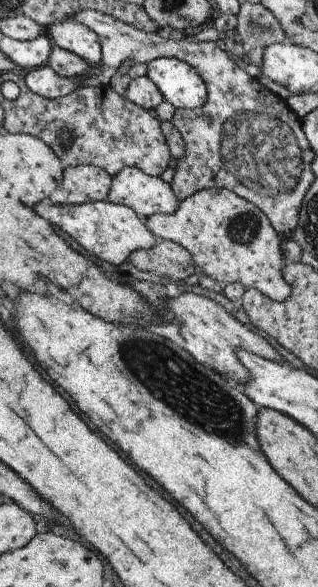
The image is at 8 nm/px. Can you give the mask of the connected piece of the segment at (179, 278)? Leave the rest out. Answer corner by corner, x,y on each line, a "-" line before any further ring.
160,240
150,249
136,250
129,257
132,263
142,271
158,271
169,281
183,282
197,271
191,253
179,243

